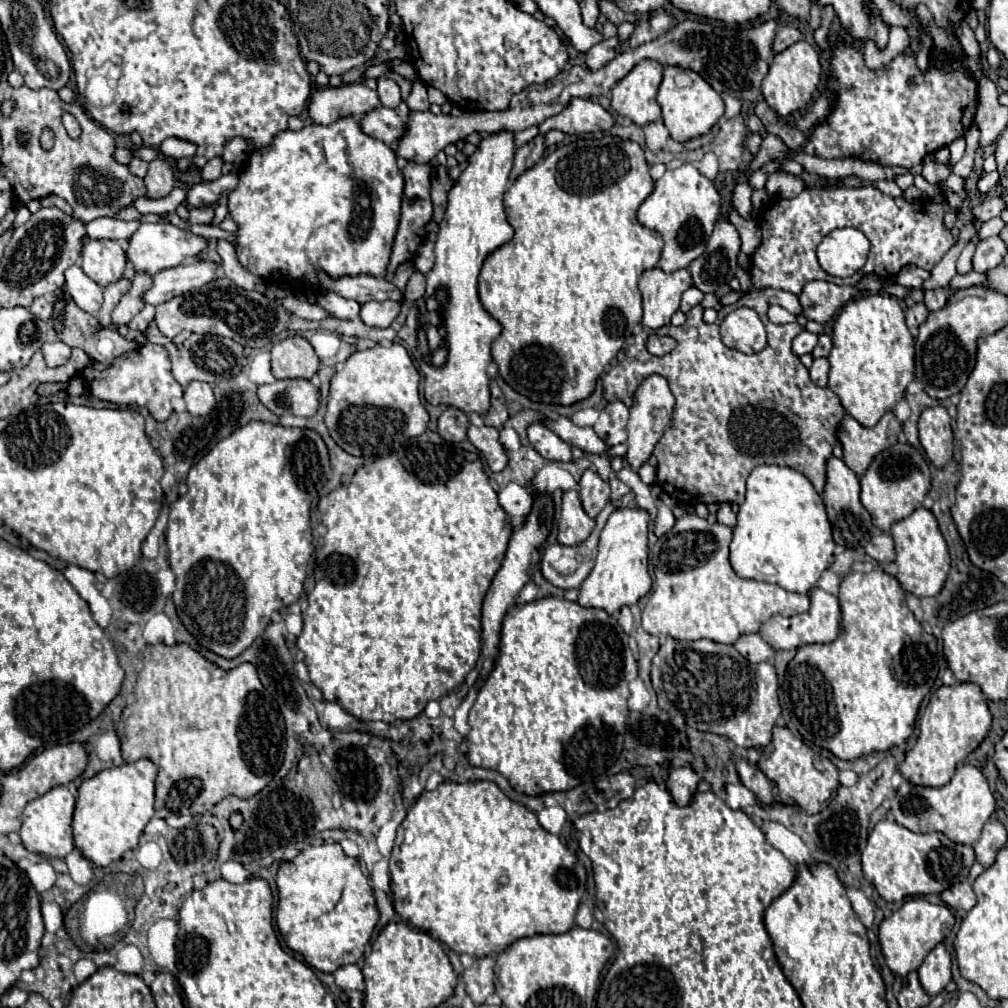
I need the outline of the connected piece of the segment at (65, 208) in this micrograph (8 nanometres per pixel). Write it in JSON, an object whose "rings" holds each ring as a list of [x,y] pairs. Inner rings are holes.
{"rings":[[[47,195],[47,197],[39,199],[39,201],[41,201],[43,207],[59,207],[63,213],[69,213],[69,215],[71,215],[71,207],[69,207],[69,203],[67,203],[65,199],[57,197],[57,195]]]}

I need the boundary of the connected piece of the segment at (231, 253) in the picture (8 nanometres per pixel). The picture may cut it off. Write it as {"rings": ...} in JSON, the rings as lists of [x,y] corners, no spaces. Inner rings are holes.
{"rings":[[[217,240],[217,252],[221,257],[221,265],[225,270],[225,276],[231,279],[237,287],[246,291],[268,292],[268,285],[263,279],[240,265],[235,248],[231,243],[225,240]]]}

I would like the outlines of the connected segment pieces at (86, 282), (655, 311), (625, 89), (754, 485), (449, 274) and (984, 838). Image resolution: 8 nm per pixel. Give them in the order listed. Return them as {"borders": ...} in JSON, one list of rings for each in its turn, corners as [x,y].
{"borders":[[[[73,265],[65,271],[65,279],[67,279],[67,291],[71,295],[71,299],[75,301],[75,305],[87,313],[97,313],[97,309],[101,307],[103,301],[103,289],[89,279],[81,267]]],[[[661,269],[645,271],[639,279],[639,291],[643,295],[643,327],[661,329],[671,323],[673,313],[679,309],[679,301],[685,289],[693,285],[687,269],[677,273],[663,273]]],[[[641,61],[641,65],[635,65],[629,77],[621,79],[613,87],[611,107],[639,127],[655,123],[661,119],[661,107],[655,99],[661,81],[663,67],[657,65],[657,61]]],[[[759,465],[757,469],[753,469],[747,479],[747,497],[745,503],[739,507],[737,525],[733,531],[735,533],[731,541],[731,565],[735,573],[743,579],[775,583],[787,591],[809,593],[821,573],[833,563],[835,541],[831,537],[831,523],[827,519],[821,495],[797,469],[791,467]]],[[[499,131],[479,143],[475,155],[469,157],[467,169],[457,179],[457,185],[449,191],[449,205],[443,221],[439,223],[439,237],[435,243],[435,265],[427,279],[425,295],[409,309],[405,325],[399,329],[399,339],[411,351],[415,365],[419,365],[425,375],[425,399],[431,405],[449,405],[467,415],[479,413],[485,415],[491,407],[489,375],[487,367],[491,363],[491,343],[503,331],[501,323],[493,319],[481,305],[477,291],[477,277],[483,267],[483,261],[497,251],[501,245],[513,239],[513,227],[509,225],[503,209],[503,193],[509,185],[509,171],[513,165],[515,145],[511,131]]],[[[995,819],[987,821],[983,831],[981,831],[979,841],[973,843],[973,851],[977,855],[977,861],[985,869],[991,867],[995,857],[997,857],[997,853],[999,853],[999,849],[1003,849],[1005,843],[1007,843],[1007,831],[1005,831],[1005,827],[999,821],[995,821]]]]}

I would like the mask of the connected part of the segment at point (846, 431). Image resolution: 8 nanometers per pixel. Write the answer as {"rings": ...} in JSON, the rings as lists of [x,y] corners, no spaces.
{"rings":[[[885,413],[871,429],[861,427],[851,415],[845,415],[837,431],[843,445],[843,461],[857,473],[857,477],[861,477],[873,457],[897,441],[899,431],[901,427],[893,413]]]}

